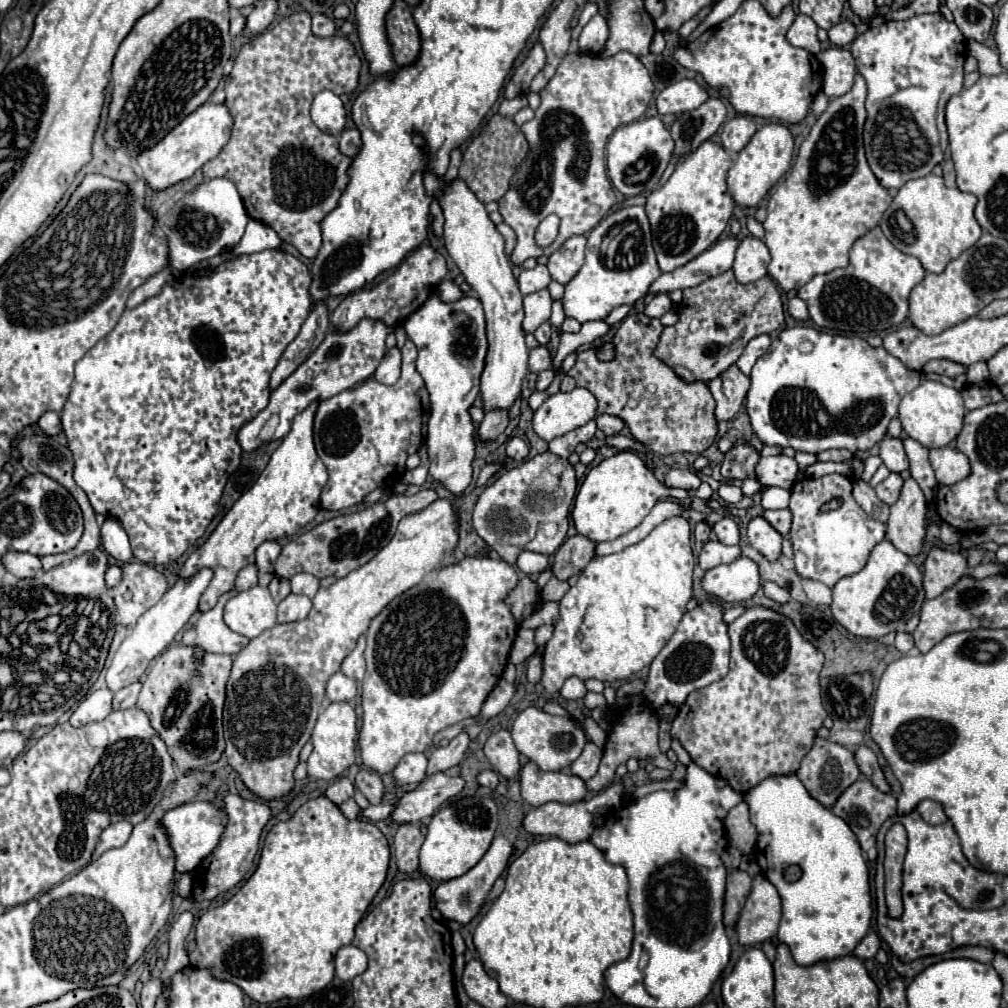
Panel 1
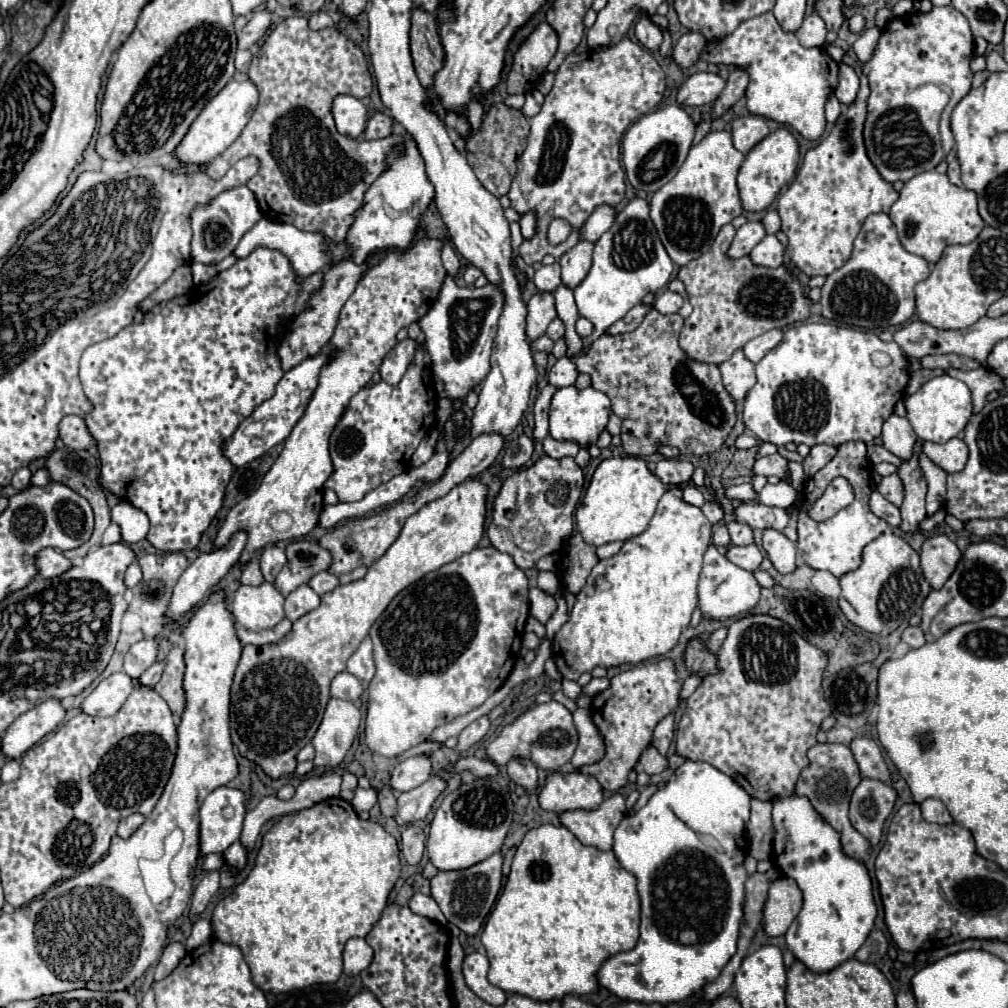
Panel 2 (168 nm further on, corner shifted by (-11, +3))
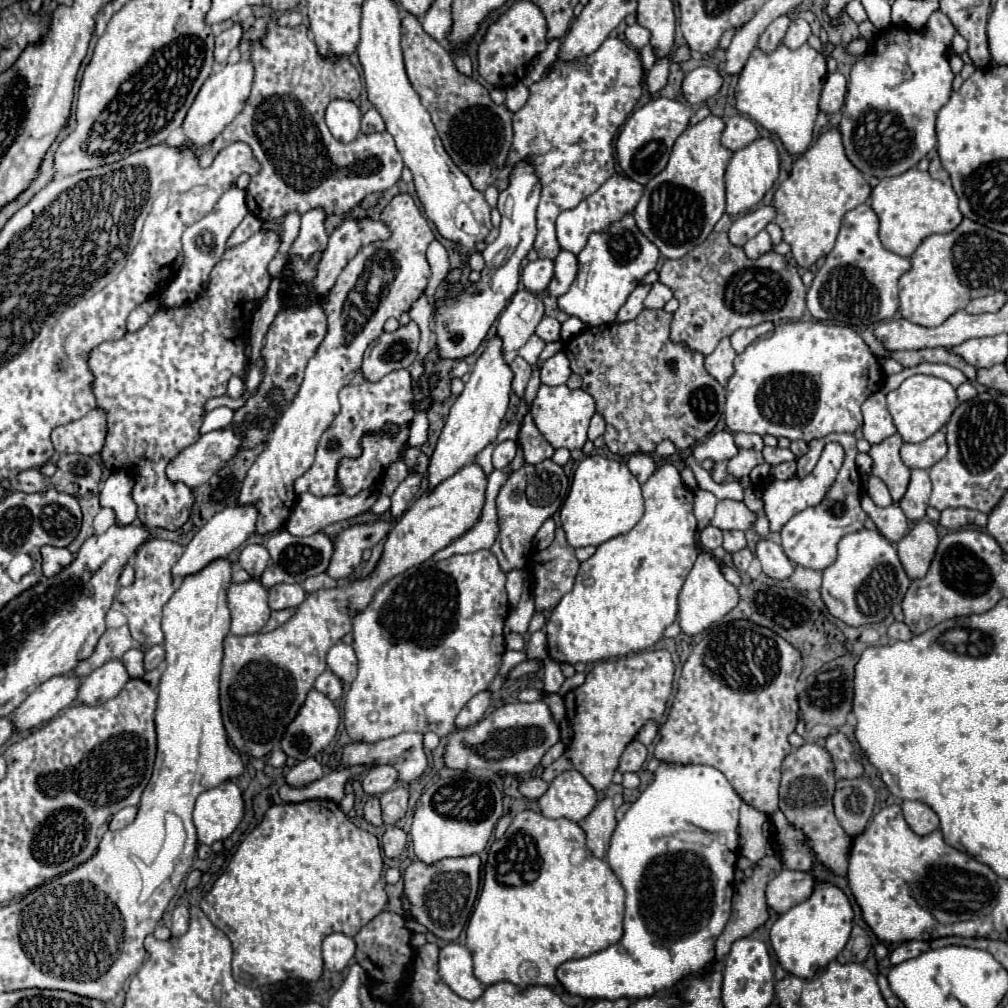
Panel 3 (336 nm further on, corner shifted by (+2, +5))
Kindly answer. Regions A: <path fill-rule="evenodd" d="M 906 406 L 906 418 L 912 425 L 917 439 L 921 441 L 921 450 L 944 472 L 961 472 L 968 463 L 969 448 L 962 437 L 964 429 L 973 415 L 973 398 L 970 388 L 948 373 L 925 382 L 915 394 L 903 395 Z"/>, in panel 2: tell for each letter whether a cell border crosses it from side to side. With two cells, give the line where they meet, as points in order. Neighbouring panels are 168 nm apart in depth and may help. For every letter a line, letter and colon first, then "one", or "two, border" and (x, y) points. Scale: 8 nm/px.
A: two, border (961, 436), (953, 437), (943, 442), (927, 440), (922, 442)

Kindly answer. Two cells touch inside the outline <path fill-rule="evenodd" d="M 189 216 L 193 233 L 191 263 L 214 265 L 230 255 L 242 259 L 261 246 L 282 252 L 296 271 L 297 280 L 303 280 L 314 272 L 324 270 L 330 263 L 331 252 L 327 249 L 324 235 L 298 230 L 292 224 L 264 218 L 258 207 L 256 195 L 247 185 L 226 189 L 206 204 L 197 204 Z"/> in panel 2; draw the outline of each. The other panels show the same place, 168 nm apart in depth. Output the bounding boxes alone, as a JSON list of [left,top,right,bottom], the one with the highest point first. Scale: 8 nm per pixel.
[[190,185,263,265],[233,217,331,280]]

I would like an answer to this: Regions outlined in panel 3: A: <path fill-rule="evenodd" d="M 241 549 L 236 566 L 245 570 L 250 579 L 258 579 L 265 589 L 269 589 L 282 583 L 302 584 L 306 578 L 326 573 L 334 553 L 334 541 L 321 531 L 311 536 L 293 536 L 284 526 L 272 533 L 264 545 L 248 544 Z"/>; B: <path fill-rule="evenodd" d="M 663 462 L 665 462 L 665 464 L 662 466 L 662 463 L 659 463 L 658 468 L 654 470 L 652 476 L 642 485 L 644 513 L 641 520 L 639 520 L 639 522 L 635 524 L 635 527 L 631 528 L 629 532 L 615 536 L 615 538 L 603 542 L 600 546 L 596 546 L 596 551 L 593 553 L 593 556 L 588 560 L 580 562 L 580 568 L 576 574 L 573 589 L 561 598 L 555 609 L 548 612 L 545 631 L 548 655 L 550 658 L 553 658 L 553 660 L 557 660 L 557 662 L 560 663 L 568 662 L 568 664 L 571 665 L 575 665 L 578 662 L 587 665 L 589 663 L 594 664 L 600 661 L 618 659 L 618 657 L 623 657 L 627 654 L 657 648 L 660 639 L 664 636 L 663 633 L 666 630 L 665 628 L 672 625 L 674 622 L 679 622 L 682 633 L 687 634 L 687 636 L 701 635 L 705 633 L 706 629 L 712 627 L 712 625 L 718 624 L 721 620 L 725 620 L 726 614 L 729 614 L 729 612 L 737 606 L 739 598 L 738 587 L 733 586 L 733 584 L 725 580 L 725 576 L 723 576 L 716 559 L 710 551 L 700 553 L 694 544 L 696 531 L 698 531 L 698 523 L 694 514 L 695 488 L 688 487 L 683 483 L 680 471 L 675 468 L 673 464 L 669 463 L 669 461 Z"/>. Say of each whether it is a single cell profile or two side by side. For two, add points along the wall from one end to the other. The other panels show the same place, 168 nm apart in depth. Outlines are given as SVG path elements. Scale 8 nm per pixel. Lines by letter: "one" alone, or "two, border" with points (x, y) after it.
A: two, border (264, 545), (269, 558), (259, 579)
B: two, border (699, 552), (676, 597), (676, 620)

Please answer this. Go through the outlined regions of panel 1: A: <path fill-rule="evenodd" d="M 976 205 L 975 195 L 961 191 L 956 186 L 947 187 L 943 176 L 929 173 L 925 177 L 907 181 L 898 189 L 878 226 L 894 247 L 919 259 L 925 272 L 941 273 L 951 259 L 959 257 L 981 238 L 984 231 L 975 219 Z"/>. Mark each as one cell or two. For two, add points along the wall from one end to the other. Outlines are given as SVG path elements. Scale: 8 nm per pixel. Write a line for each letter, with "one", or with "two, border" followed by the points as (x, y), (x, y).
A: one

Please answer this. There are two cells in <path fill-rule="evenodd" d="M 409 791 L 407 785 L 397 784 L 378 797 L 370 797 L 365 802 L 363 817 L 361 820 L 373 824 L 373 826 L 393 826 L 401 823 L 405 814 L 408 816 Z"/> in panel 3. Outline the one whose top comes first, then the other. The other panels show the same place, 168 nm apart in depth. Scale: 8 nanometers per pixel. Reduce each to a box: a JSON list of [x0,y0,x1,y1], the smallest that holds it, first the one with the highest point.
[[379,784,409,826],[361,797,384,829]]

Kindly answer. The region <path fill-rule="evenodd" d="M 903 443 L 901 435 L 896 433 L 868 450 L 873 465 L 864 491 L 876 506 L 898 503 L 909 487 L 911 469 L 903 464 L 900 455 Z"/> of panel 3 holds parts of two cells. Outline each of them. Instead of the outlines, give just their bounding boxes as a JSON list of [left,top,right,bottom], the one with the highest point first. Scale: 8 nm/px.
[[868,433,911,503],[864,475,894,507]]

